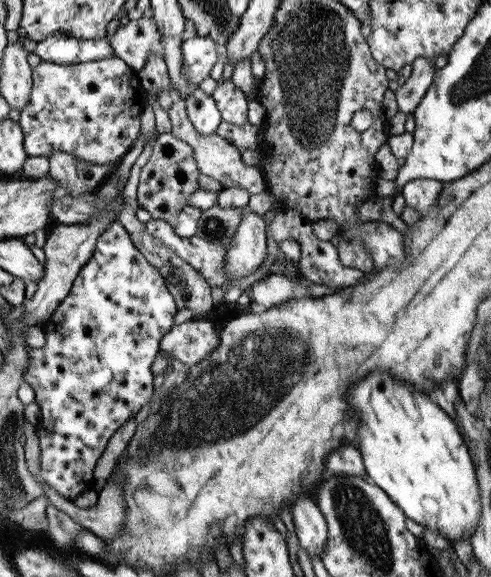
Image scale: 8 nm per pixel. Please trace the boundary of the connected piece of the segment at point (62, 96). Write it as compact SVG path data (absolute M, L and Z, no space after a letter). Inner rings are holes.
M115 56L69 65L41 61L32 70L31 98L19 116L28 156L50 158L52 151L64 151L97 165L122 158L140 134L140 114L148 100L136 71Z

